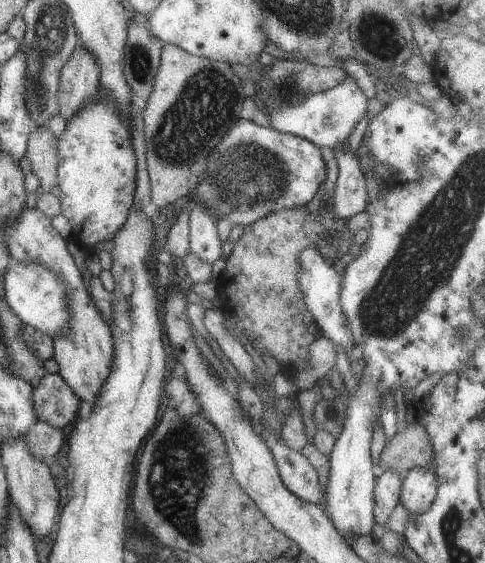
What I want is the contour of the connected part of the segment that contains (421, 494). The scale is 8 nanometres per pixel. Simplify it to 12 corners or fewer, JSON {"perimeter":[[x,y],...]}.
{"perimeter":[[432,468],[402,476],[400,504],[426,513],[437,494]]}

